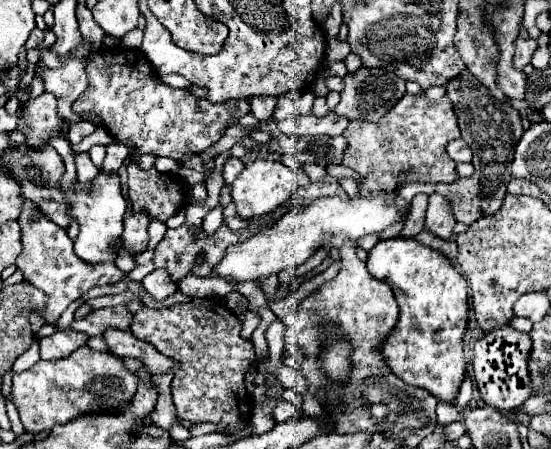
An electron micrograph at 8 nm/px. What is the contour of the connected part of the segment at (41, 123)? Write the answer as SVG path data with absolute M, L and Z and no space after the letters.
M42 93L24 103L16 129L24 135L26 149L42 149L52 137L62 137L64 119L58 115L56 107L52 93Z

